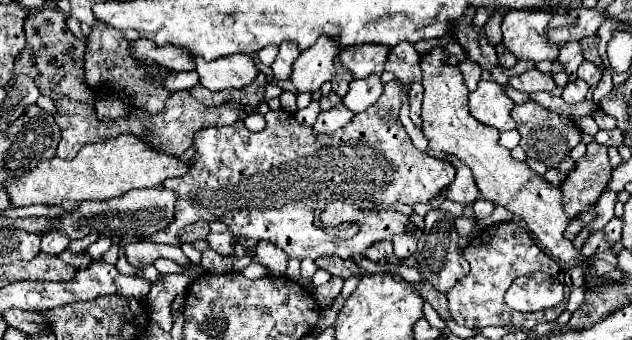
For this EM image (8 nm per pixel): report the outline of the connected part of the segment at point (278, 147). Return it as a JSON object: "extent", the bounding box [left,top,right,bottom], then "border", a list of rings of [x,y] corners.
{"extent":[144,80,456,260],"border":[[[398,80],[388,82],[380,100],[374,106],[354,116],[350,124],[336,130],[334,134],[316,136],[312,128],[300,126],[295,116],[285,110],[270,110],[266,114],[266,128],[258,134],[250,132],[242,120],[224,128],[200,130],[194,136],[196,158],[192,160],[192,170],[188,170],[188,174],[184,174],[182,178],[164,180],[164,188],[170,188],[178,194],[176,216],[172,224],[168,224],[166,230],[146,236],[144,240],[182,246],[178,230],[198,220],[220,220],[234,236],[270,240],[296,260],[340,256],[340,238],[332,236],[326,228],[314,226],[314,210],[318,208],[318,204],[334,200],[344,200],[348,204],[364,204],[372,208],[392,208],[394,204],[420,204],[430,202],[454,180],[456,170],[448,160],[438,160],[420,152],[406,134],[398,118],[404,96],[406,88]]]}

